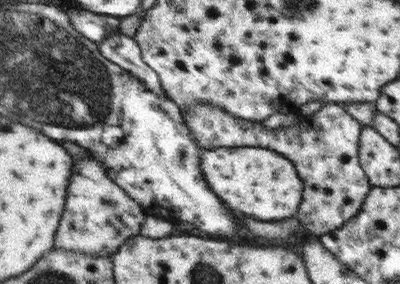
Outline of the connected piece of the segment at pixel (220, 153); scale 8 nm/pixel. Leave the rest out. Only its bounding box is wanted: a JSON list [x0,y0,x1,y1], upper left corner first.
[200,147,302,222]

